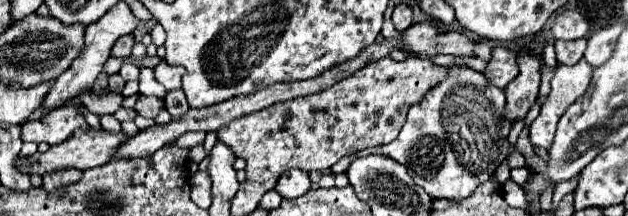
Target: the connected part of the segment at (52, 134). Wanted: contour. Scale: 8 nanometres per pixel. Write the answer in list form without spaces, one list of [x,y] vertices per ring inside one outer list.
[[[71,99],[63,107],[49,111],[45,117],[23,123],[21,139],[33,141],[33,143],[45,141],[49,145],[57,145],[57,143],[63,143],[65,139],[73,137],[73,133],[77,129],[89,131],[91,127],[87,125],[87,121],[83,117],[83,105],[77,103],[75,99]]]

